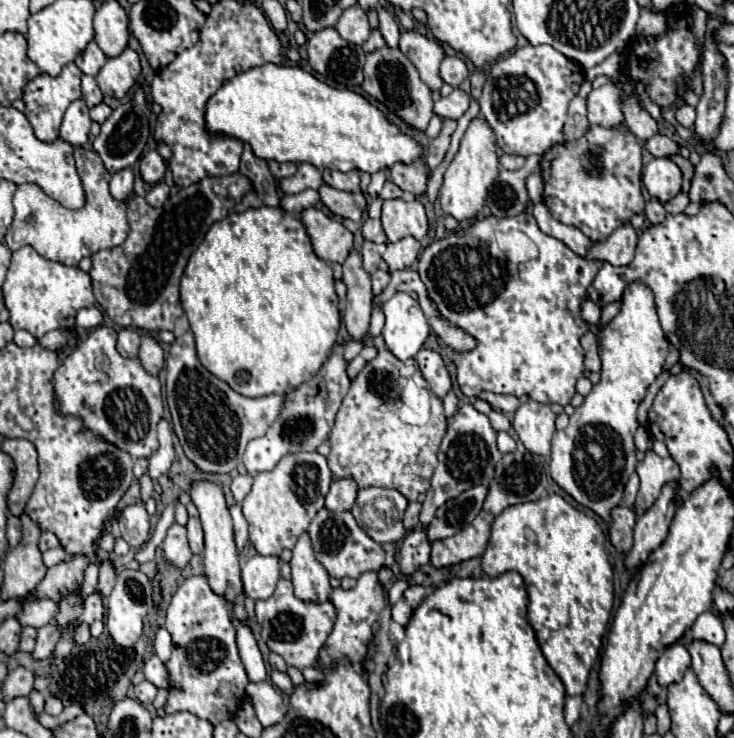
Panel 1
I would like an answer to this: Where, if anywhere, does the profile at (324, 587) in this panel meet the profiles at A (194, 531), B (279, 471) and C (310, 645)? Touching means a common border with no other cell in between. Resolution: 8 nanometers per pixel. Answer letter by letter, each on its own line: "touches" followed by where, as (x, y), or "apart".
A: apart
B: touches (297, 539)
C: touches (305, 599)

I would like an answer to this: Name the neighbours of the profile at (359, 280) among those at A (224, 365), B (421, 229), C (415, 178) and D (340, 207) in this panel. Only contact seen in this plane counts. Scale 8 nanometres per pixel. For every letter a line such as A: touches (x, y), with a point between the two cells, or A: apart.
A: touches (341, 319)
B: apart
C: apart
D: apart

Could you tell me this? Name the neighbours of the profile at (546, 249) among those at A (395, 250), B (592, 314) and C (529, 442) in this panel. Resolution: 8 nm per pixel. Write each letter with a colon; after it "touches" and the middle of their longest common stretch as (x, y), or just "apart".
A: touches (418, 256)
B: touches (580, 314)
C: touches (540, 402)

